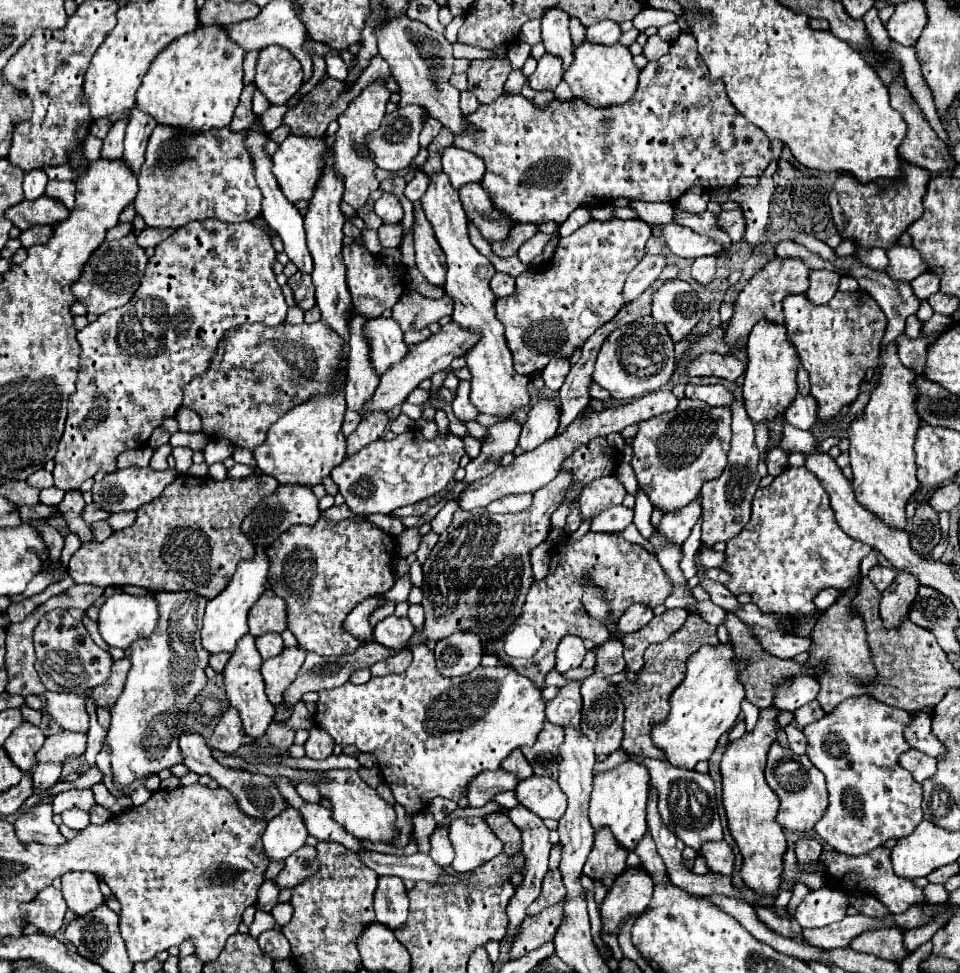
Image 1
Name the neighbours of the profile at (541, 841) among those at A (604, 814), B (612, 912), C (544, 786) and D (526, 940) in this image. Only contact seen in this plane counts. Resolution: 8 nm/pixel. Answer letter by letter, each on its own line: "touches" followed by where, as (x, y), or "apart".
A: apart
B: apart
C: touches (531, 811)
D: touches (519, 928)

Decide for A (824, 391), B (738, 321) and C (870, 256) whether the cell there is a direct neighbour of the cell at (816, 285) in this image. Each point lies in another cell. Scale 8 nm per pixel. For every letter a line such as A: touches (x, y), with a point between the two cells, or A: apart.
A: touches (820, 304)
B: touches (808, 282)
C: apart

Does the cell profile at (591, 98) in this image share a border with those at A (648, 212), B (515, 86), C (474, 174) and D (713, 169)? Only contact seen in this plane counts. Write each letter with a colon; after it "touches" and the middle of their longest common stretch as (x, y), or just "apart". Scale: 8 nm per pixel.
A: apart
B: apart
C: apart
D: touches (612, 105)

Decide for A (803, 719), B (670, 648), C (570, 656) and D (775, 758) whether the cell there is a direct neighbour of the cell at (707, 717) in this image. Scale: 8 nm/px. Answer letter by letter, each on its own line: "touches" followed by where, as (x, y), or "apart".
A: apart
B: touches (671, 694)
C: apart
D: apart

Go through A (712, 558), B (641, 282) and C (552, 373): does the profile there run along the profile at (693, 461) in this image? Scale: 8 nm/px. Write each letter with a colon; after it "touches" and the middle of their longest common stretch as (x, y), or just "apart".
A: apart
B: apart
C: apart

